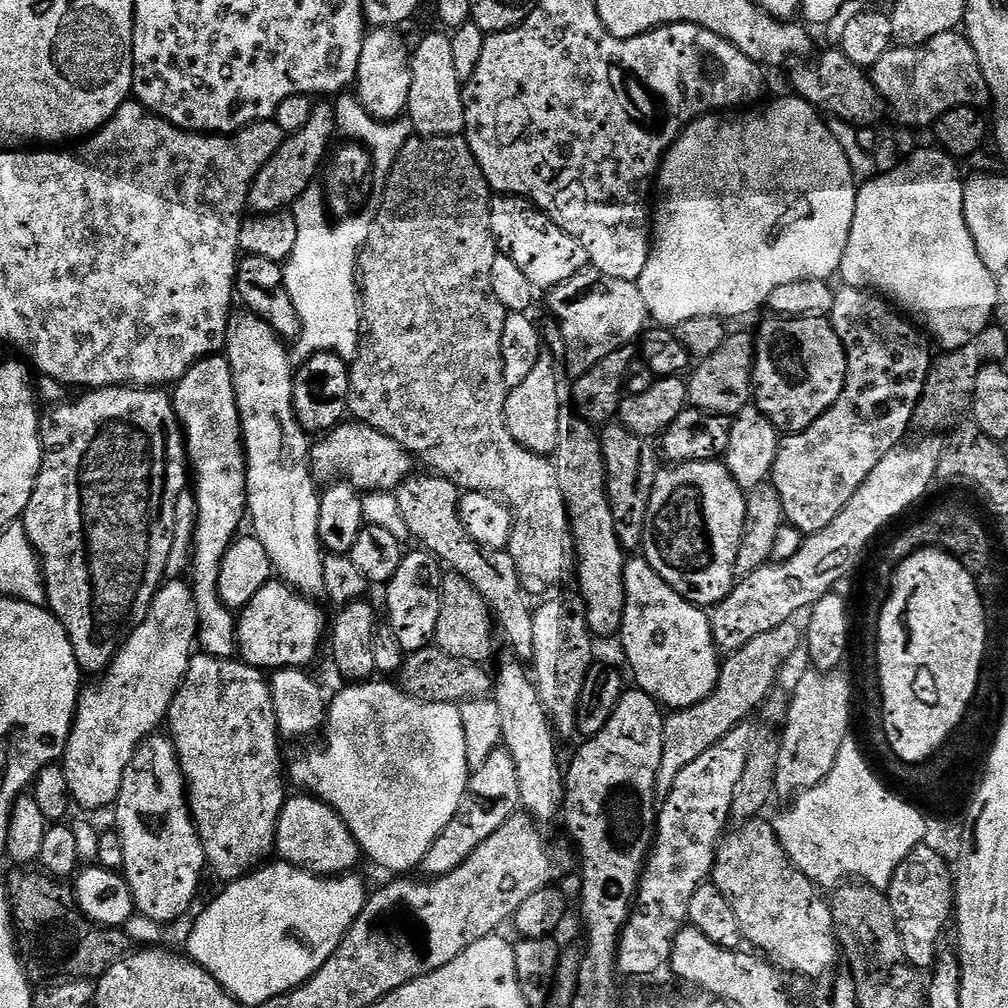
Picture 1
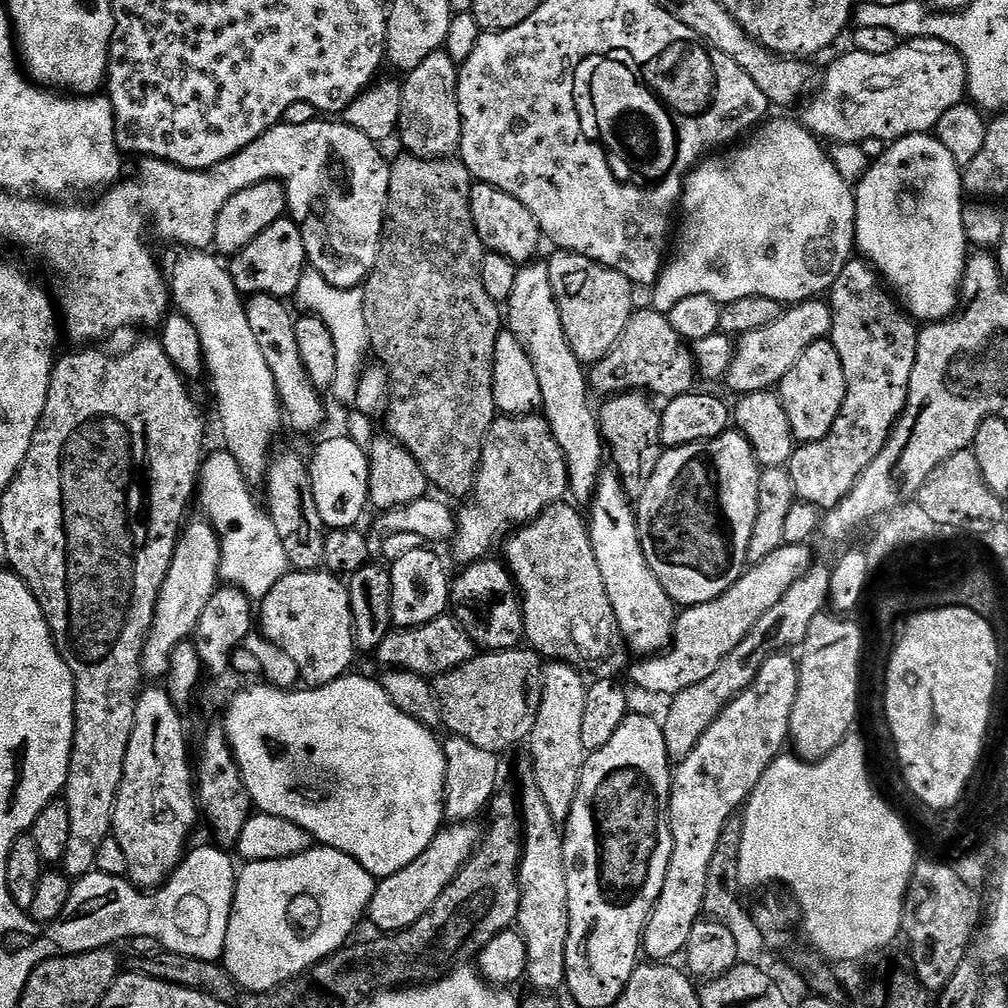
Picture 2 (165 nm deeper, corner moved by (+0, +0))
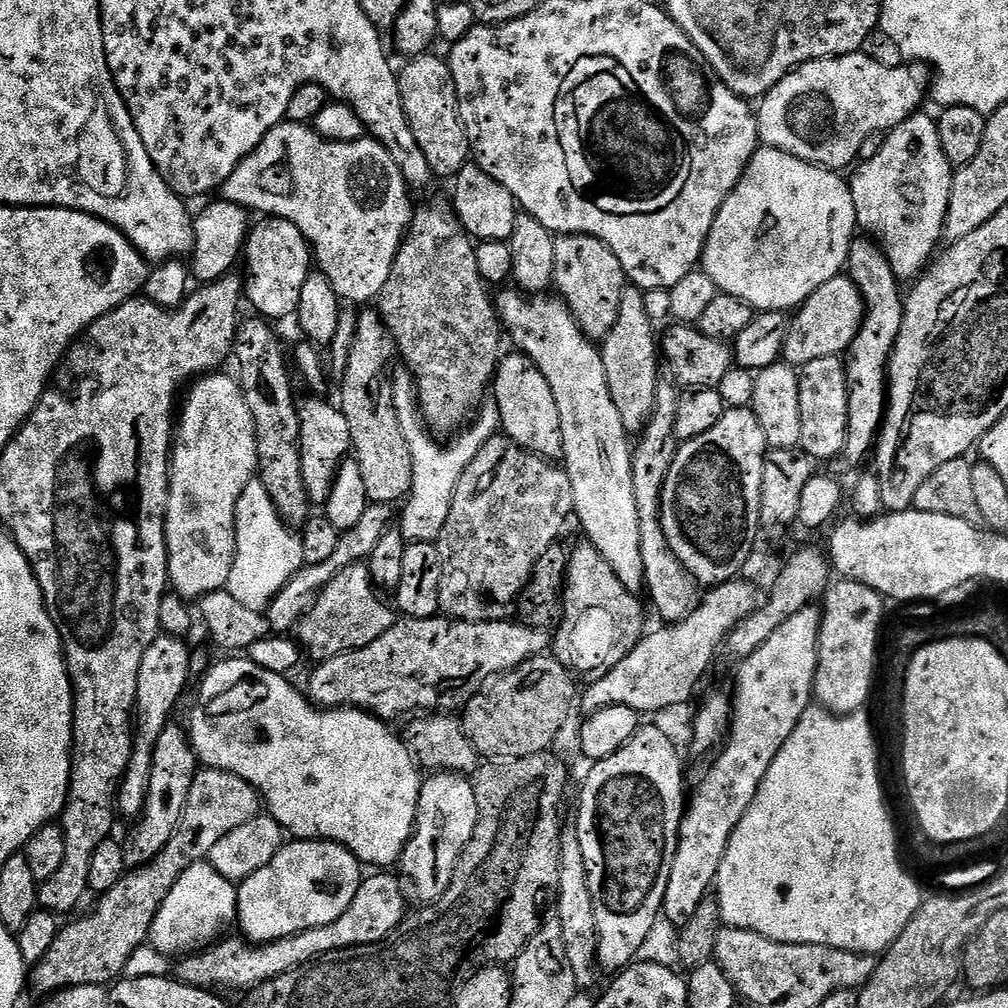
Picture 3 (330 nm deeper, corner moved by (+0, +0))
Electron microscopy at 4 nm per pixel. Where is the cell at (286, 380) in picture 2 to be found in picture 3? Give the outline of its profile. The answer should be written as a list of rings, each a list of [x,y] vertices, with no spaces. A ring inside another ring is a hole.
[[[303,400],[298,404],[300,413],[300,461],[302,462],[302,480],[306,486],[309,505],[327,505],[330,490],[334,490],[334,482],[338,478],[338,470],[353,451],[350,438],[350,422],[346,422],[346,414],[335,403],[327,404],[324,400]]]

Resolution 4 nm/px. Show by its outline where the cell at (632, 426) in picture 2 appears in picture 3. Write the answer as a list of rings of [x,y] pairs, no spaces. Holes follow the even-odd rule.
[[[635,286],[625,287],[622,302],[618,302],[618,320],[614,330],[606,334],[599,345],[602,366],[606,366],[606,386],[610,386],[610,398],[618,406],[618,414],[623,428],[630,436],[639,435],[648,425],[654,410],[656,386],[662,374],[658,372],[658,332],[652,329],[652,320],[648,317],[648,304],[645,293]]]

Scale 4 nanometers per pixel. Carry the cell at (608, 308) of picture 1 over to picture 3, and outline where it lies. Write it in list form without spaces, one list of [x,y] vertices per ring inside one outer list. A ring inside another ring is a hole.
[[[586,234],[557,235],[552,278],[559,299],[570,310],[576,325],[589,340],[603,342],[606,334],[614,330],[614,322],[618,320],[618,302],[622,302],[626,287],[622,262],[614,258],[614,250],[610,250],[606,242]]]

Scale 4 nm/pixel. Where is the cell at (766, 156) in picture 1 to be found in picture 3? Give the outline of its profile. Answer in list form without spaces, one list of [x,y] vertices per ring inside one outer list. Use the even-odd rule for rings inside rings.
[[[757,147],[756,152],[750,158],[750,162],[742,174],[742,178],[738,182],[738,186],[734,186],[734,190],[726,198],[726,202],[722,202],[704,247],[702,270],[714,282],[714,286],[723,295],[742,298],[742,302],[746,302],[756,312],[787,313],[789,311],[788,308],[792,308],[791,310],[799,309],[800,305],[810,298],[810,294],[814,294],[814,290],[818,290],[822,286],[822,282],[830,282],[830,278],[841,275],[845,271],[848,262],[848,251],[854,237],[857,235],[858,225],[849,181],[845,177],[843,180],[840,176],[843,175],[827,168],[820,168],[817,164],[802,162],[777,148]]]

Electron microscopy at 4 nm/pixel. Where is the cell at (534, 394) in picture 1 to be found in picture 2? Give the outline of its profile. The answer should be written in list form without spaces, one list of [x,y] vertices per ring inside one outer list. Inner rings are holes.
[[[497,415],[482,446],[474,489],[476,500],[469,499],[456,517],[458,531],[450,547],[458,565],[467,566],[491,557],[496,543],[497,547],[513,530],[537,520],[549,506],[561,503],[569,492],[564,451],[543,415]]]

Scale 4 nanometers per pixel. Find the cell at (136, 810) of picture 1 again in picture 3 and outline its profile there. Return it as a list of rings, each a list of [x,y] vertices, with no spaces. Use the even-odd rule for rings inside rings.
[[[161,634],[156,641],[142,654],[142,667],[138,670],[138,694],[136,695],[134,743],[132,757],[124,779],[118,789],[118,808],[131,818],[136,818],[144,811],[144,800],[148,797],[148,779],[154,762],[156,743],[162,738],[162,730],[173,719],[172,711],[176,703],[184,696],[188,688],[188,676],[193,675],[192,652],[185,641],[176,636]]]

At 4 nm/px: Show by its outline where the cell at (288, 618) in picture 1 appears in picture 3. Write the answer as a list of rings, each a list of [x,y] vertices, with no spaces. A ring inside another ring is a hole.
[[[367,563],[346,566],[346,570],[338,573],[320,591],[312,609],[300,620],[299,647],[307,655],[309,652],[313,661],[319,662],[343,652],[351,652],[353,648],[370,646],[374,638],[382,638],[382,634],[386,634],[386,630],[390,630],[394,623],[393,609],[388,609],[379,595],[383,596],[370,578]]]

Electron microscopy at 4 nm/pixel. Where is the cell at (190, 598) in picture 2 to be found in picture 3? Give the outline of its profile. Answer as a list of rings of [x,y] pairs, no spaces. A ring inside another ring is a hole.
[[[205,374],[199,377],[187,389],[187,391],[189,390],[188,397],[185,400],[183,397],[182,407],[178,412],[178,443],[172,450],[170,457],[170,479],[166,484],[168,512],[164,515],[164,537],[166,538],[166,546],[168,547],[168,579],[175,594],[183,597],[188,602],[193,602],[196,599],[196,601],[199,601],[201,598],[209,596],[212,592],[221,591],[230,578],[232,565],[236,562],[236,504],[239,502],[239,496],[247,484],[257,475],[260,467],[260,455],[258,454],[258,442],[256,441],[256,423],[254,422],[254,414],[250,412],[250,406],[244,397],[244,389],[235,375],[220,375]]]

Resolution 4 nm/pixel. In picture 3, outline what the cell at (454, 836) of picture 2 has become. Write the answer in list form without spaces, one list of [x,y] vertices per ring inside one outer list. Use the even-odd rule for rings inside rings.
[[[380,870],[372,874],[376,876],[365,875],[354,894],[354,902],[350,902],[342,918],[326,926],[311,928],[296,936],[287,936],[281,940],[274,940],[271,944],[259,946],[244,938],[220,938],[203,952],[183,957],[177,963],[180,965],[177,966],[175,975],[181,984],[189,984],[192,988],[256,990],[271,982],[274,977],[295,972],[297,968],[302,968],[313,960],[328,955],[329,952],[341,952],[343,948],[356,948],[360,944],[373,944],[385,940],[406,919],[406,913],[409,911],[408,904],[404,901],[405,881],[399,875],[396,877],[391,876],[392,874],[391,871]]]

